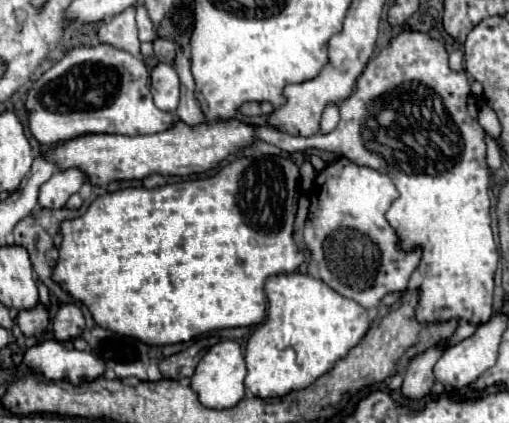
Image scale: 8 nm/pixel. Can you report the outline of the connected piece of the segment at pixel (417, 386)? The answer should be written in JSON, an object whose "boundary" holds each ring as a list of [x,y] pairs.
{"boundary":[[[431,346],[423,354],[415,356],[409,362],[407,372],[405,372],[405,380],[403,380],[403,386],[401,386],[401,390],[407,398],[423,398],[431,392],[431,388],[435,384],[433,366],[441,358],[443,352],[445,352],[445,348]]]}

